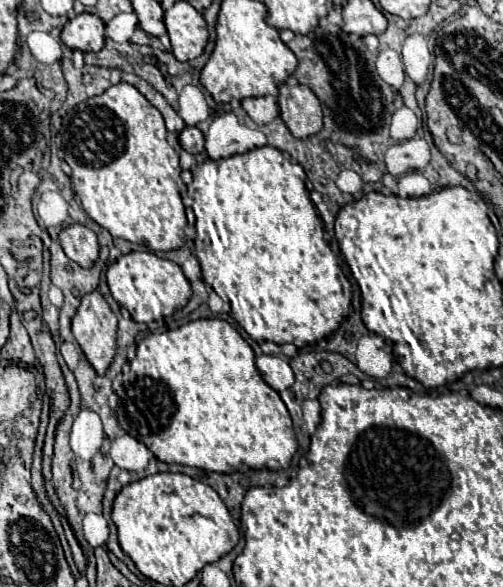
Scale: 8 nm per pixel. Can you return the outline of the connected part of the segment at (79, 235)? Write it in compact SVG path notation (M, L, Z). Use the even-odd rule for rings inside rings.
M71 223L63 227L59 233L59 243L65 255L81 267L93 267L93 263L99 257L97 235L81 223Z

